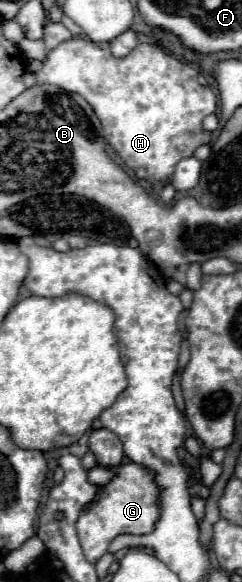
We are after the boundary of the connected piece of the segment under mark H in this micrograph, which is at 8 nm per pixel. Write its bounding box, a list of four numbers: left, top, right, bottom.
[36,38,216,182]

